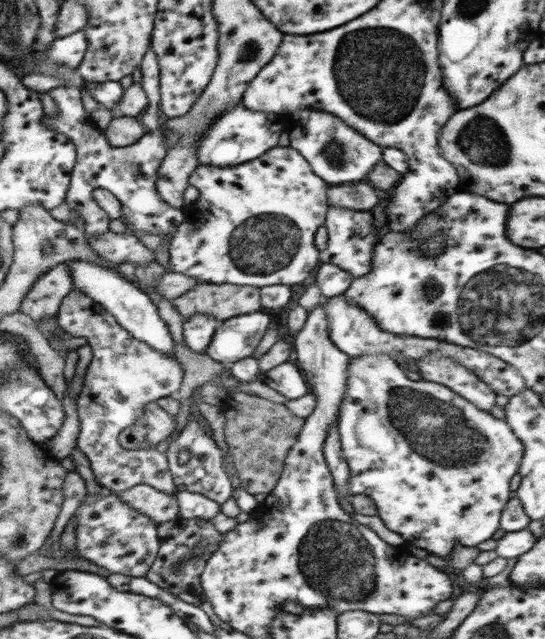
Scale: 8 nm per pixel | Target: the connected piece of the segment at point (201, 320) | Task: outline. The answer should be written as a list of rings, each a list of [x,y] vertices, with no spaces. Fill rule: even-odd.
[[[193,314],[183,322],[183,339],[193,352],[205,354],[214,332],[220,325],[211,315]]]

